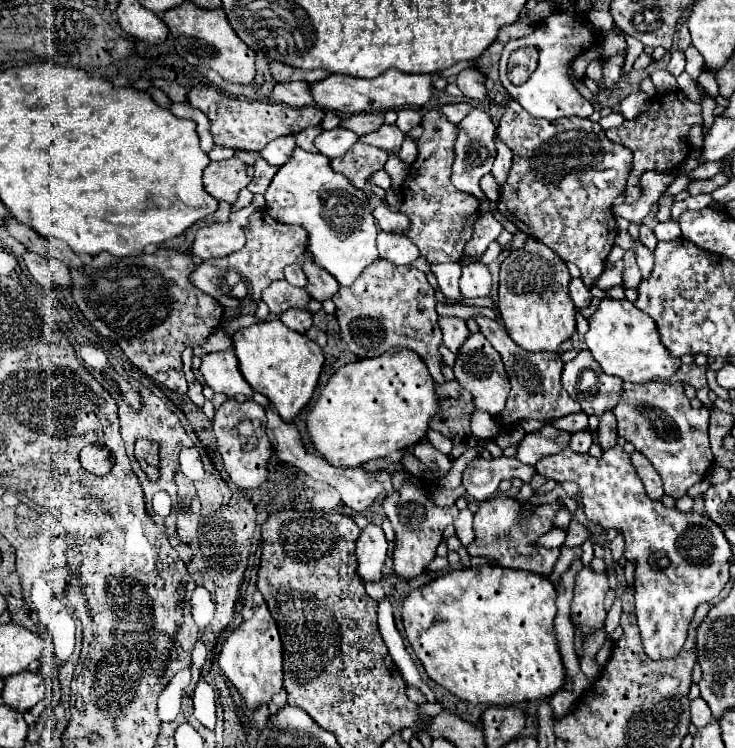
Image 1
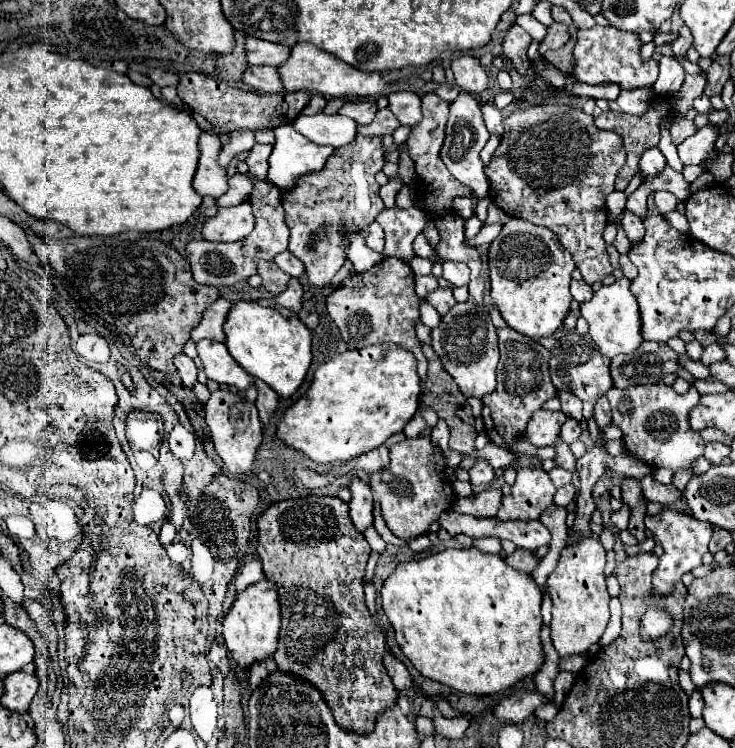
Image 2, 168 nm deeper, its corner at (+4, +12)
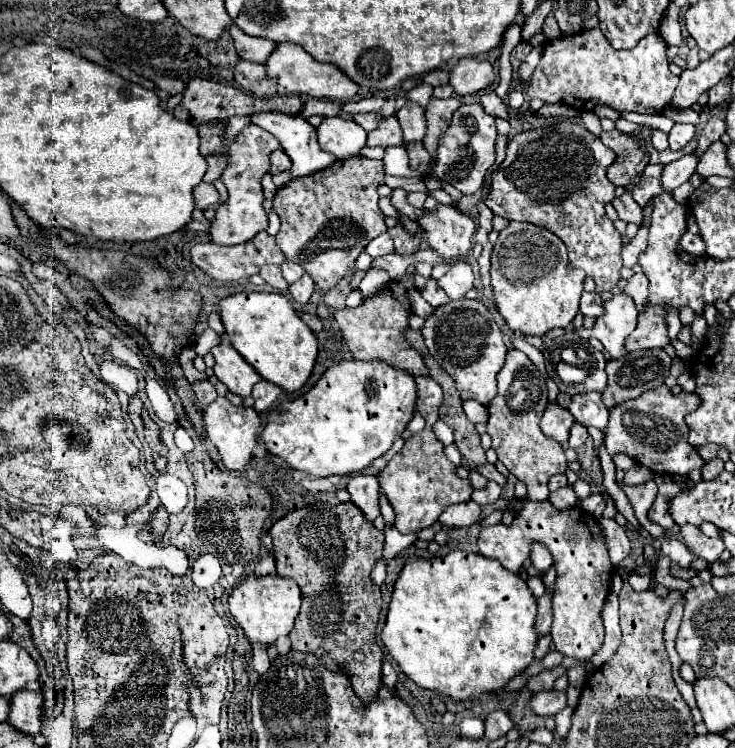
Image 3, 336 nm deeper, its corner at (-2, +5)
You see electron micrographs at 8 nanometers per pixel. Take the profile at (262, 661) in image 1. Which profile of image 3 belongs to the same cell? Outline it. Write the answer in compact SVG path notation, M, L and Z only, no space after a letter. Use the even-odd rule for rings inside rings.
M249 577L245 583L237 585L229 597L229 611L235 621L243 627L245 637L249 641L257 641L263 647L273 645L279 637L289 635L293 629L293 621L301 607L299 587L293 579L283 577Z

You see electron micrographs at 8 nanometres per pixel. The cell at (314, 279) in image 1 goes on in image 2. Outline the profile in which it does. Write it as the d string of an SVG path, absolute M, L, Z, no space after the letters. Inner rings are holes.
M357 136L357 140L337 148L323 170L301 176L293 188L281 194L285 224L291 232L287 250L305 264L307 278L313 286L327 286L345 264L349 230L369 226L385 208L379 198L379 184L375 182L375 174L385 164L383 152L381 138Z

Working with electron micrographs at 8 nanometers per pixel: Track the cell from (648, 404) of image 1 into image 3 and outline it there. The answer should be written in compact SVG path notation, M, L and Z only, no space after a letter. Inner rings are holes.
M663 385L639 395L637 399L615 405L615 409L609 411L609 425L605 431L605 447L609 455L625 453L655 473L687 475L693 469L703 469L705 461L697 449L687 443L689 427L685 423L685 415L695 411L699 403L701 399L697 393L673 395L671 389Z

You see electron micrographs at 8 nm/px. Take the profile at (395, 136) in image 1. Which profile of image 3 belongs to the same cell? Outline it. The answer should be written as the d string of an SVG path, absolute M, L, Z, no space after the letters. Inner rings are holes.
M383 117L379 127L375 131L369 133L367 137L367 145L369 147L391 147L391 145L401 145L403 143L403 135L401 135L401 127L397 123L397 117Z

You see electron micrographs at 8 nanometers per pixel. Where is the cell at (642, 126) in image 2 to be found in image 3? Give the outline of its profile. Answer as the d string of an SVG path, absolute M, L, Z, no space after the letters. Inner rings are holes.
M613 129L613 131L603 131L599 139L617 153L617 161L609 167L609 179L615 185L627 187L635 175L643 173L645 165L649 163L649 151L639 147L637 137Z

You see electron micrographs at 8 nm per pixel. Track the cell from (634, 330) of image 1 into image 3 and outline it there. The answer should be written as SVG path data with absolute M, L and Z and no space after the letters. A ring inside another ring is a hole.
M619 293L603 303L605 313L595 319L591 337L599 339L611 359L623 359L627 355L625 339L637 327L637 309L629 295Z

